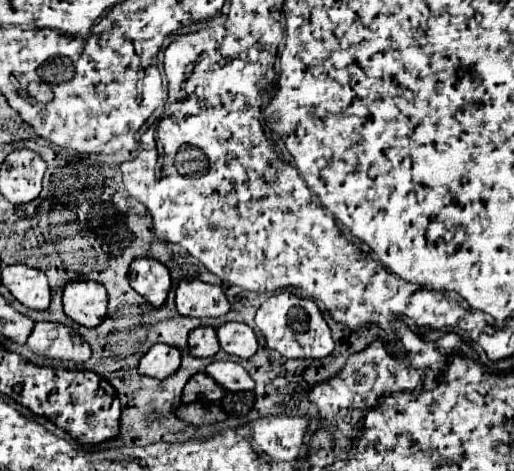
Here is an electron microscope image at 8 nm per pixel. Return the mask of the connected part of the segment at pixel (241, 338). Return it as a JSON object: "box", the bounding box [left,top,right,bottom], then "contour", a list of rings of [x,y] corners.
{"box":[216,323,258,359],"contour":[[[222,323],[216,331],[222,349],[230,355],[248,359],[258,351],[258,339],[254,331],[244,323]]]}

